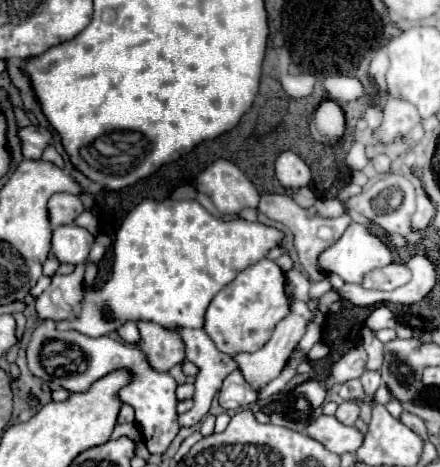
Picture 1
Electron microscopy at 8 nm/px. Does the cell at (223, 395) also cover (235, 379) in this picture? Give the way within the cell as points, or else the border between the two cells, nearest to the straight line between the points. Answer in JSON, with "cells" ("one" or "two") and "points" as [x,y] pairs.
{"cells":"one","points":[[230,384]]}

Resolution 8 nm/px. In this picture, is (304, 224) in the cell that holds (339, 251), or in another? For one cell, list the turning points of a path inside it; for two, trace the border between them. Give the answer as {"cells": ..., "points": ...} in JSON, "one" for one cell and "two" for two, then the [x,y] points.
{"cells":"two","points":[[326,274],[324,271],[321,271],[318,264],[320,254],[325,249],[328,249],[329,245],[337,242],[353,221]]}

